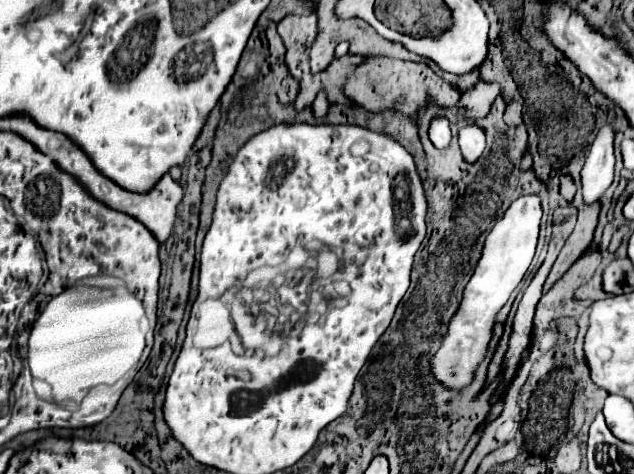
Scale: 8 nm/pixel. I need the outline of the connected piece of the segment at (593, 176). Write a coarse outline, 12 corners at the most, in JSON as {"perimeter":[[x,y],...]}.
{"perimeter":[[605,123],[581,171],[583,199],[601,199],[613,181],[615,129]]}

